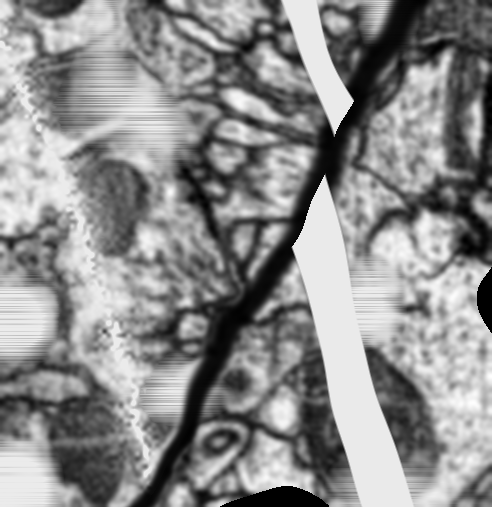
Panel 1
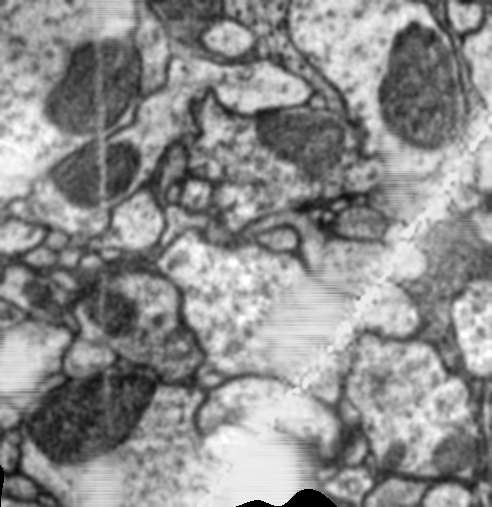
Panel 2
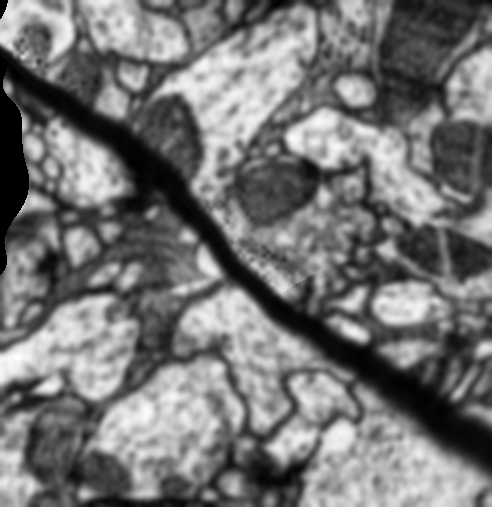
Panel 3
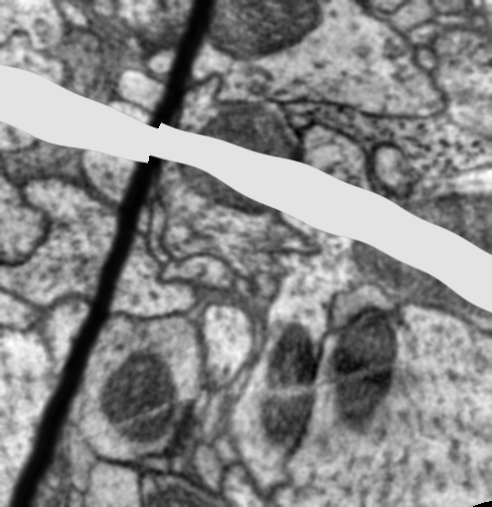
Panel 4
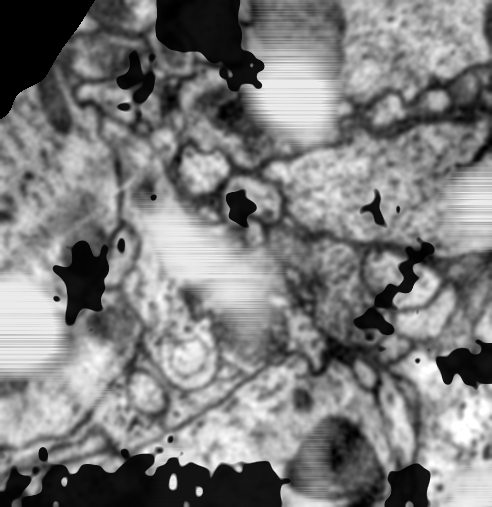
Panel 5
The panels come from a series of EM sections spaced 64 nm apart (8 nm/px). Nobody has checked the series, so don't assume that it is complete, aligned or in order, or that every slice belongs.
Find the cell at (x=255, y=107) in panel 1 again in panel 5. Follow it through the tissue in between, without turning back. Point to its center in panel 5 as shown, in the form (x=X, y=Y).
(x=401, y=430)

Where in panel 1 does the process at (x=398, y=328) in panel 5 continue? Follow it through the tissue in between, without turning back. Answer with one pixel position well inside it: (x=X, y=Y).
(x=245, y=133)

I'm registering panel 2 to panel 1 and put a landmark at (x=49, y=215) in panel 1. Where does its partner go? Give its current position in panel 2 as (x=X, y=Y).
(x=308, y=59)

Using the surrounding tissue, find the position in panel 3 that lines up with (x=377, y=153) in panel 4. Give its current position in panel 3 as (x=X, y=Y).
(x=332, y=94)

